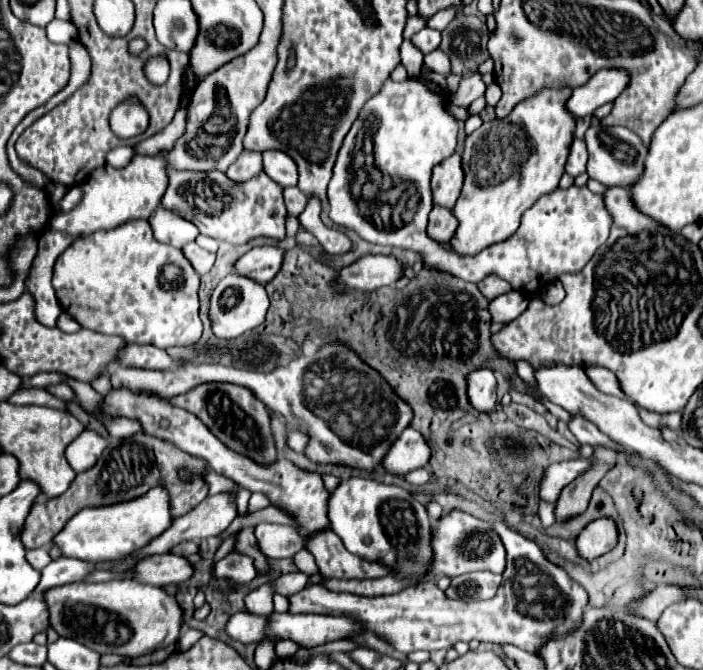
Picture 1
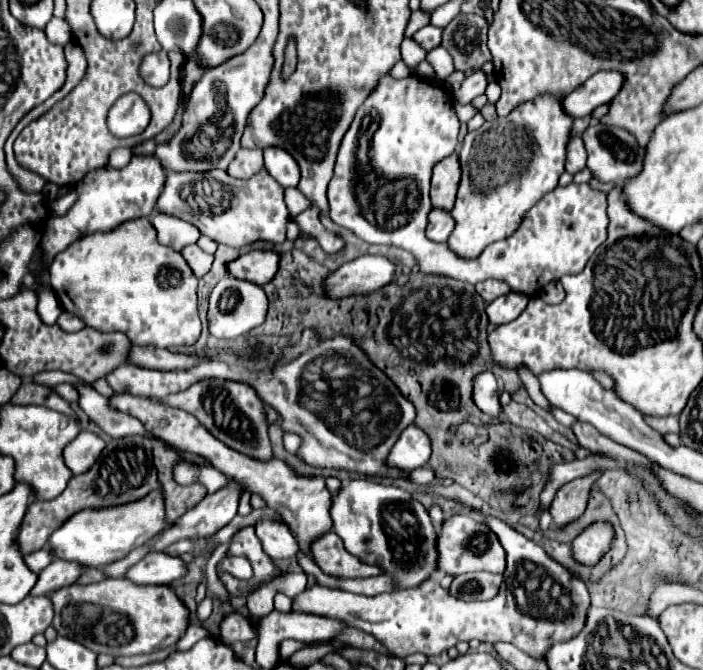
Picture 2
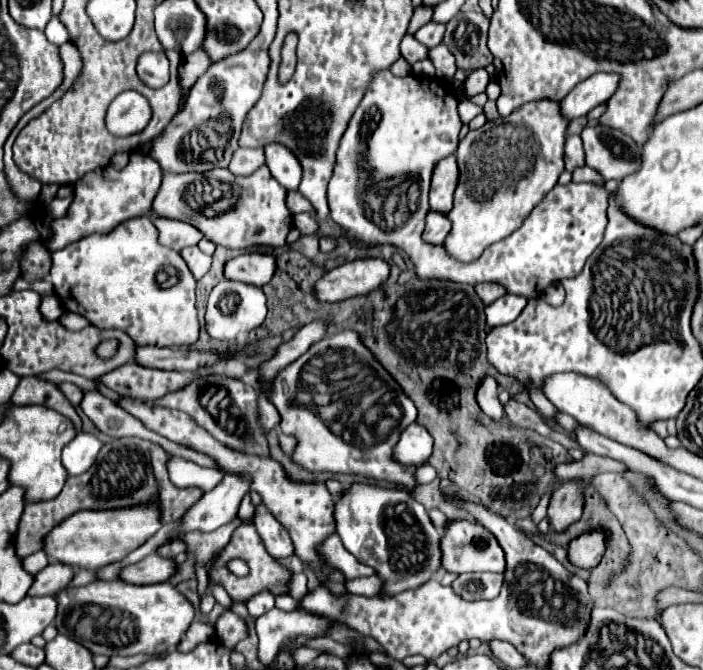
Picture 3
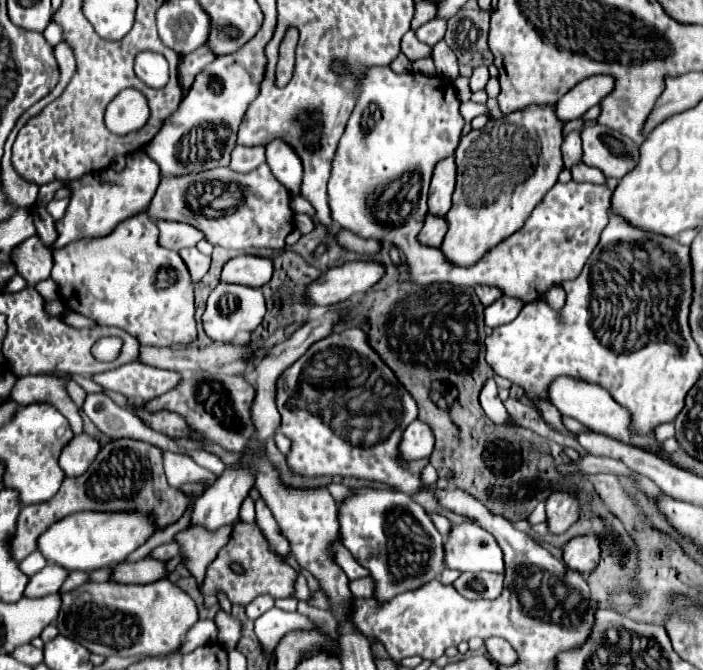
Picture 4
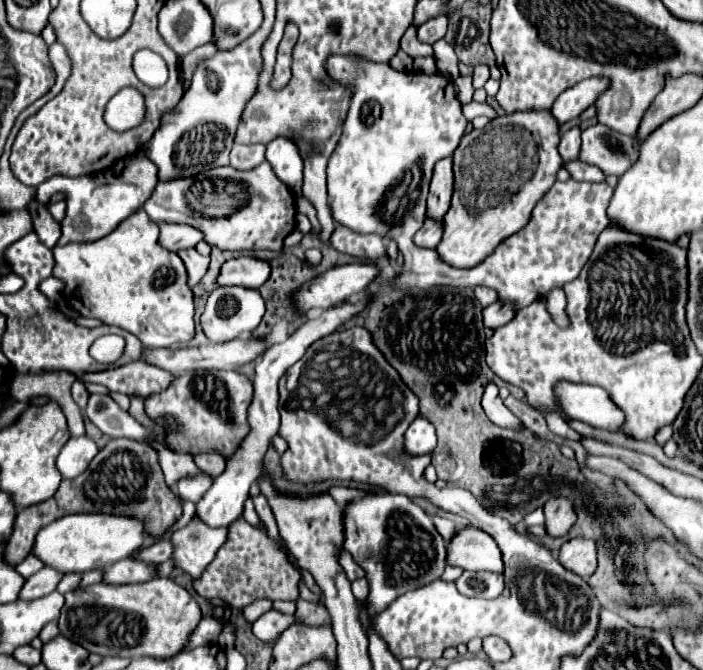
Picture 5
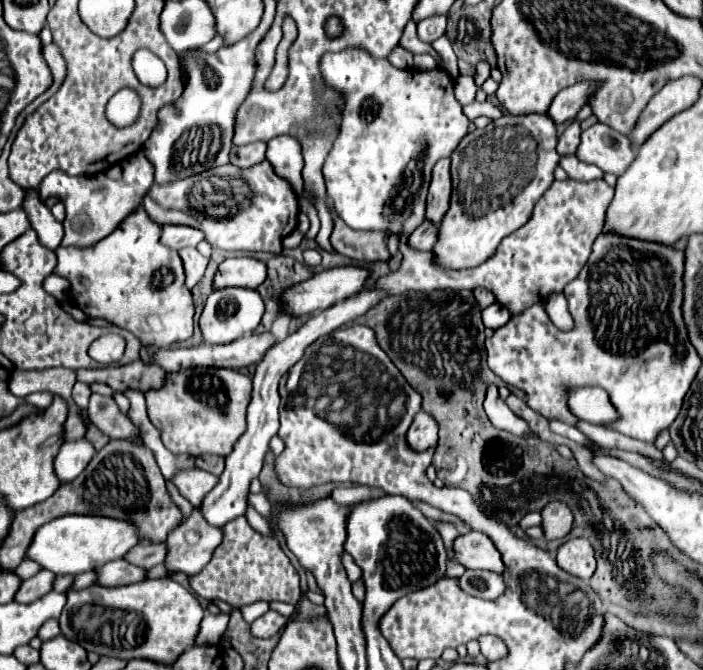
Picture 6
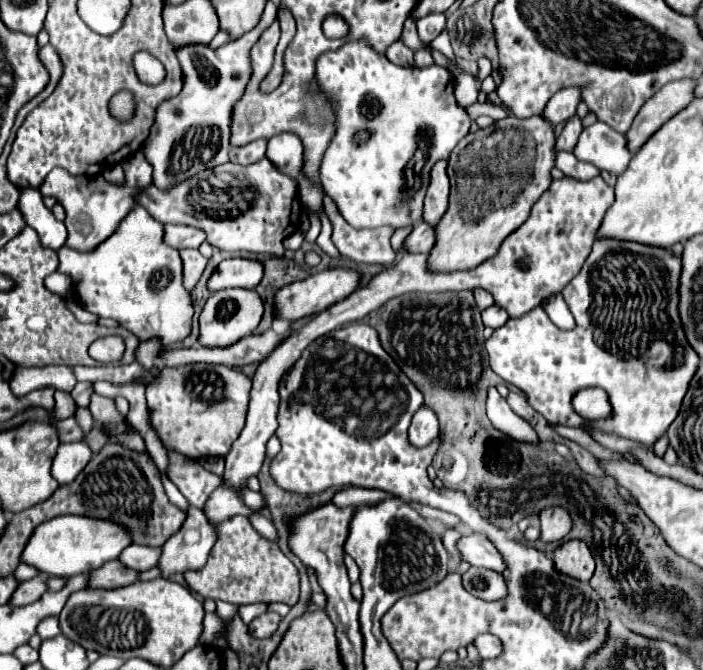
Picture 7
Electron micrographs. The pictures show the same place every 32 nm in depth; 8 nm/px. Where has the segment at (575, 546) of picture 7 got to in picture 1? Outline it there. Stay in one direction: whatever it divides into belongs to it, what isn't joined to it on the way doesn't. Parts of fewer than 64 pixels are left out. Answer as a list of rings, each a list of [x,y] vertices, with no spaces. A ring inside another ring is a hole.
[[[598,518],[578,534],[578,552],[586,560],[610,552],[616,546],[618,528],[612,518]]]

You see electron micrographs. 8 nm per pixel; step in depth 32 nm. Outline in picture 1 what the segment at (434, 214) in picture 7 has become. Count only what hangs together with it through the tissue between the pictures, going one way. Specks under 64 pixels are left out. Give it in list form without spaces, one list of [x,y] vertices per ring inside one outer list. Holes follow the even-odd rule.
[[[454,152],[450,158],[440,162],[432,174],[432,194],[434,204],[444,208],[454,208],[460,188],[464,184],[464,170],[462,170],[462,154]]]

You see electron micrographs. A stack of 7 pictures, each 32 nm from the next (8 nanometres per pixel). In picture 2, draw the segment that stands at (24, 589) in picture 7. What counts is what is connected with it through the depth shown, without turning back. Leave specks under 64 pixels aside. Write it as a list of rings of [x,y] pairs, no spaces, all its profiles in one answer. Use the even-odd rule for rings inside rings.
[[[52,560],[40,572],[38,582],[32,588],[32,596],[46,596],[48,592],[54,592],[56,588],[74,584],[84,570],[86,568],[80,568],[80,564],[68,564],[68,560]]]

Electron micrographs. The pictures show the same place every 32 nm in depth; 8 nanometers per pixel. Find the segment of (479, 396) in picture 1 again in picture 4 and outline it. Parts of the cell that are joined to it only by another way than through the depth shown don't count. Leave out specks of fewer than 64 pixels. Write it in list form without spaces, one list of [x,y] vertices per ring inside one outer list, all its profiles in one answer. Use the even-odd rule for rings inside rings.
[[[488,378],[484,382],[484,388],[480,390],[480,406],[484,410],[484,414],[494,422],[494,424],[506,424],[510,420],[502,400],[498,398],[498,386],[494,382],[494,378]]]

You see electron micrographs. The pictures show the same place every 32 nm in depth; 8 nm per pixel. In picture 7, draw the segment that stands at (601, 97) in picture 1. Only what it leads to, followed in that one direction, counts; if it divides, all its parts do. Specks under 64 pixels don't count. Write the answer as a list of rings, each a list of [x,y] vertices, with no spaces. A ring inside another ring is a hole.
[[[564,88],[552,96],[552,100],[548,102],[542,116],[548,118],[552,124],[566,122],[576,114],[576,108],[580,102],[582,102],[580,88]]]

